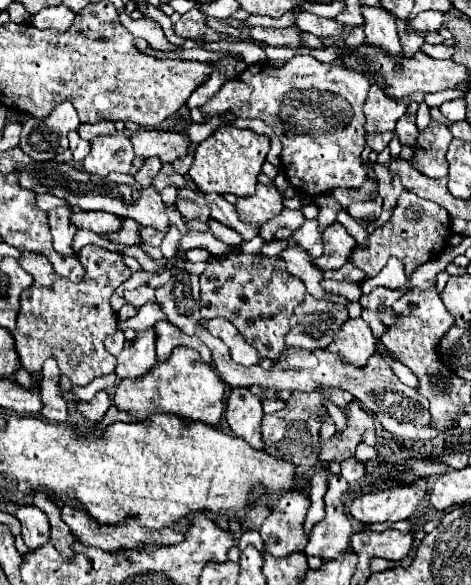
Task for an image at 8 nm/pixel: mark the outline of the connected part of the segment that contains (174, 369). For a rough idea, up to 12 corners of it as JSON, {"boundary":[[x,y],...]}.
{"boundary":[[181,346],[113,402],[137,422],[167,412],[217,426],[225,382]]}

